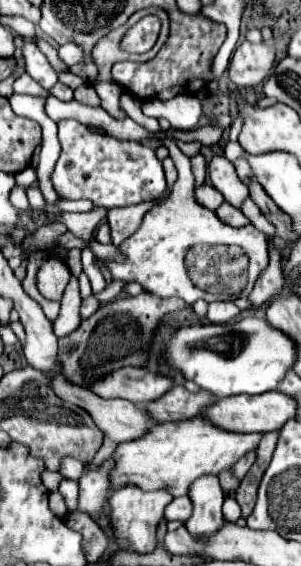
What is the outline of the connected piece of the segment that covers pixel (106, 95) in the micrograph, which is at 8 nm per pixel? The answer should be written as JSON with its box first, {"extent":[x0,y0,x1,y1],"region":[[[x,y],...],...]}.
{"extent":[96,81,126,117],"region":[[[98,81],[96,85],[96,93],[100,95],[102,99],[102,107],[112,115],[112,117],[126,117],[126,113],[120,109],[118,105],[118,99],[122,95],[122,89],[114,83],[108,83],[108,81]]]}

